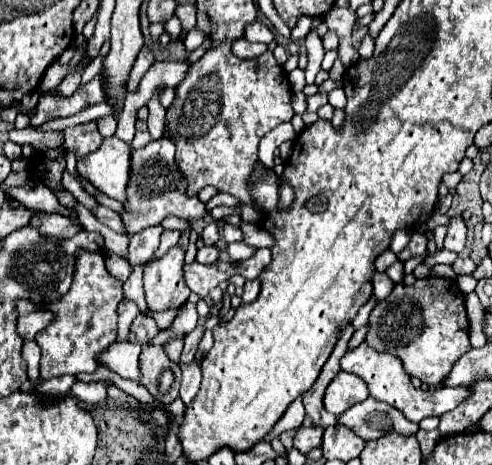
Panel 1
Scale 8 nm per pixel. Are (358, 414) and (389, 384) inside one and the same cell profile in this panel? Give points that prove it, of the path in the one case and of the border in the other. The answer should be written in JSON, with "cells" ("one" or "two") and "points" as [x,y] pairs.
{"cells":"two","points":[[370,396],[383,401],[383,403],[392,405],[395,409],[399,409],[409,421],[419,424]]}

